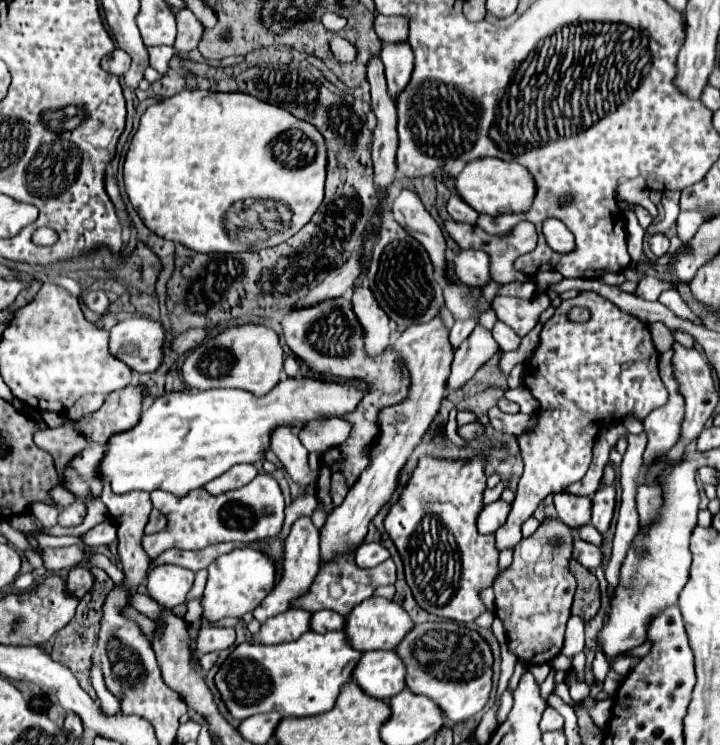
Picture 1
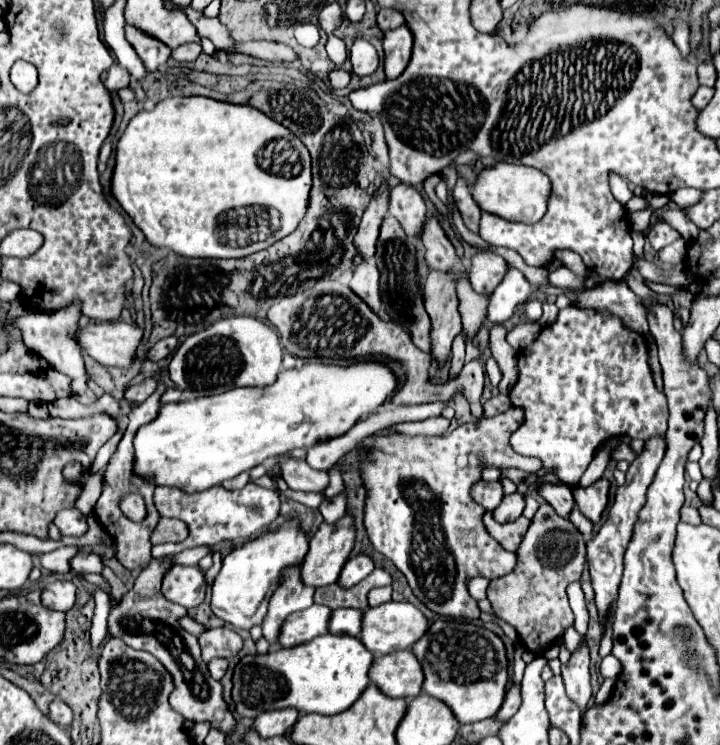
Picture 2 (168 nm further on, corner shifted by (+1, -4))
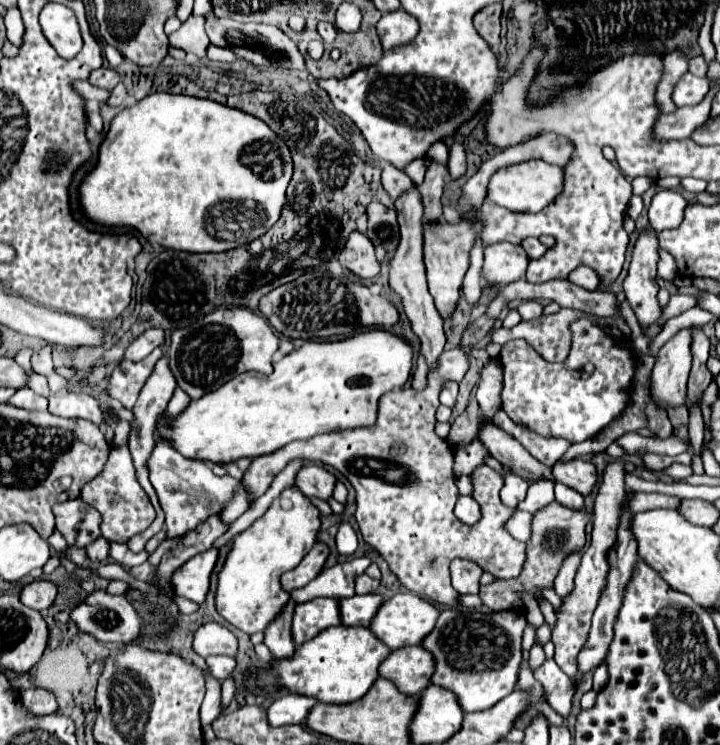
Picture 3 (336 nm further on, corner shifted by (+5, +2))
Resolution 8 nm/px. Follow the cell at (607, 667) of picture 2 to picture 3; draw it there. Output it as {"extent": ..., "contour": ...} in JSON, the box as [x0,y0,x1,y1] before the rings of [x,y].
{"extent":[594,662,608,692],"contour":[[[602,662],[602,664],[594,670],[594,690],[600,692],[600,690],[604,688],[606,680],[608,680],[608,668],[606,668],[606,662]]]}

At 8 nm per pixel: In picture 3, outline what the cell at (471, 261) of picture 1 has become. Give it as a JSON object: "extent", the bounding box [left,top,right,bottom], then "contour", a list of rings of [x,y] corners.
{"extent":[482,242,528,286],"contour":[[[500,242],[484,248],[484,266],[482,278],[488,284],[506,286],[510,282],[520,280],[528,268],[528,256],[522,246],[514,246],[510,242]]]}

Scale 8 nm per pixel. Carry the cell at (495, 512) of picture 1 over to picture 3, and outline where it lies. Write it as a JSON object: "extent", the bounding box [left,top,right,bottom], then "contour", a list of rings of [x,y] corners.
{"extent":[500,474,530,508],"contour":[[[516,474],[506,476],[504,486],[502,486],[502,490],[500,490],[500,498],[502,498],[504,506],[508,506],[508,508],[516,508],[518,502],[526,496],[528,486],[530,486],[530,484],[528,484],[526,480],[522,480],[520,476],[516,476]]]}

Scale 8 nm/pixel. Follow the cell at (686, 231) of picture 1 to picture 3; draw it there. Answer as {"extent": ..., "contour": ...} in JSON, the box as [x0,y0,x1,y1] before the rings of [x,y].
{"extent":[658,250,676,280],"contour":[[[658,250],[658,276],[664,278],[664,280],[674,280],[676,276],[676,260],[672,258],[672,254],[664,252],[664,250]]]}

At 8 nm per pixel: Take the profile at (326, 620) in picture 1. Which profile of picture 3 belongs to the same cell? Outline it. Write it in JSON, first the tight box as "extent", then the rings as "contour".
{"extent":[340,594,382,626],"contour":[[[366,594],[366,596],[350,596],[340,600],[340,618],[344,626],[370,626],[372,616],[376,614],[378,606],[382,604],[380,594]]]}

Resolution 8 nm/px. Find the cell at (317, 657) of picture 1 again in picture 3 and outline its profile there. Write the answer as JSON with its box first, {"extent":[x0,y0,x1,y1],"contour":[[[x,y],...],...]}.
{"extent":[242,626,390,704],"contour":[[[336,626],[320,632],[316,638],[304,642],[304,646],[298,646],[292,658],[272,660],[266,668],[246,668],[242,688],[252,696],[268,696],[274,690],[288,690],[292,694],[312,696],[326,704],[350,704],[368,692],[378,678],[378,666],[388,654],[390,648],[368,628]]]}

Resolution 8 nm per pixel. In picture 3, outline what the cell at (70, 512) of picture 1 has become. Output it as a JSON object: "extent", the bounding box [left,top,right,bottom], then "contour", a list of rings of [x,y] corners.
{"extent":[54,498,100,548],"contour":[[[80,498],[56,504],[54,516],[56,528],[70,546],[86,548],[92,540],[100,538],[100,514]]]}

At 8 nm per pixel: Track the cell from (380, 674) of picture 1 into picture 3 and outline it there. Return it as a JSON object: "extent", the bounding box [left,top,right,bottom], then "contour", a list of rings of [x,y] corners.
{"extent":[380,646,434,694],"contour":[[[406,646],[394,650],[382,664],[380,676],[388,678],[404,694],[420,694],[428,684],[434,672],[434,660],[428,650],[422,646]]]}

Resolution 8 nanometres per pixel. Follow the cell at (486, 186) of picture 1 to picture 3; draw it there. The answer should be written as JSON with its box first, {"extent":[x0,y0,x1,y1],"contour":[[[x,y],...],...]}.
{"extent":[488,160,564,214],"contour":[[[528,160],[516,166],[506,166],[500,172],[496,172],[488,182],[488,200],[512,212],[536,214],[544,210],[558,196],[558,192],[562,190],[562,182],[564,182],[564,170],[560,166],[542,160]]]}

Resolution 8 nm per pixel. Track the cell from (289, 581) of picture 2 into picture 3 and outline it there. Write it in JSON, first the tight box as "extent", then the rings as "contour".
{"extent":[264,600,296,658],"contour":[[[290,600],[288,606],[280,612],[280,618],[276,618],[276,622],[272,622],[268,630],[264,630],[264,644],[270,648],[274,658],[288,658],[294,654],[294,642],[292,642],[292,632],[290,632],[294,606],[296,602]]]}

